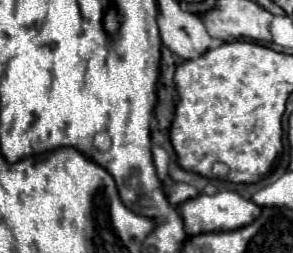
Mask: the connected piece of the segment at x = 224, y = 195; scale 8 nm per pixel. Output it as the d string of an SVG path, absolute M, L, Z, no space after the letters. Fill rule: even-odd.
M218 191L216 195L198 193L196 197L180 203L178 211L188 235L240 229L260 215L260 207L256 203L234 191Z

